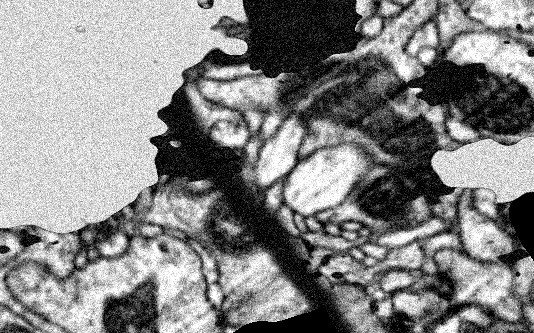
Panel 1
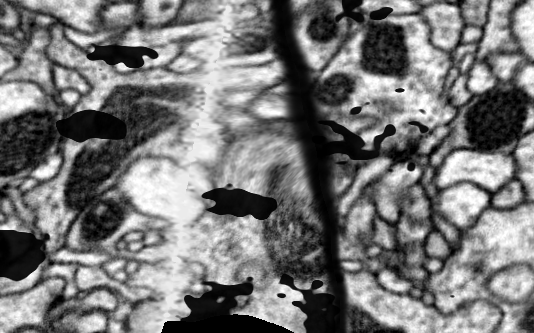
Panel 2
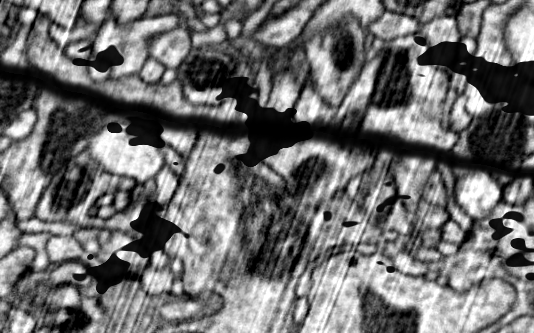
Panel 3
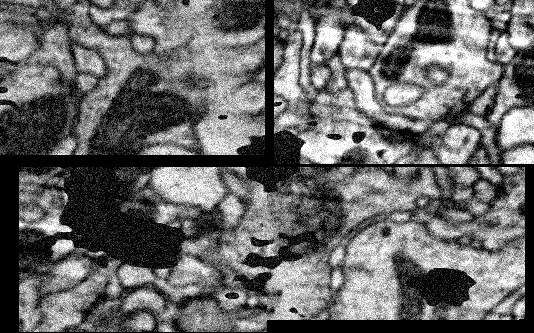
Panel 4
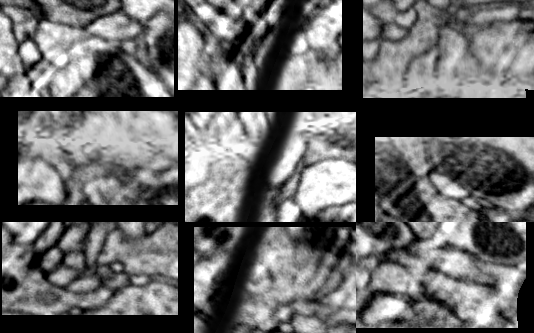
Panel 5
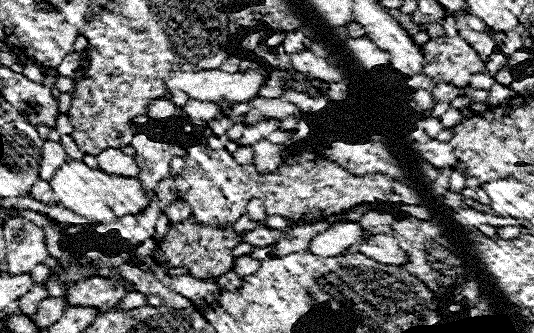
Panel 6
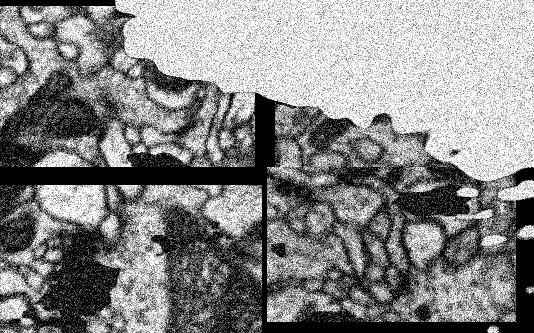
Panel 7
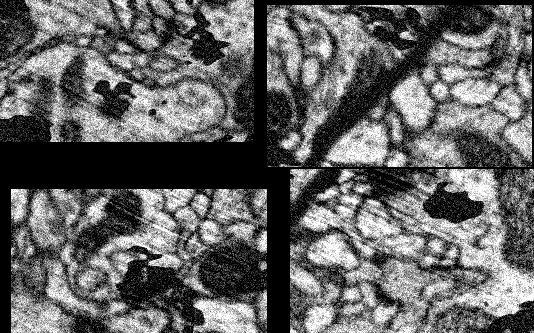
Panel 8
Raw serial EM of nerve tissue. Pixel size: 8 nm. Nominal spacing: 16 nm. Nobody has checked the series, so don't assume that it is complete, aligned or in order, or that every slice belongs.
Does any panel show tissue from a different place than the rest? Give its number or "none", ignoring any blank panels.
6

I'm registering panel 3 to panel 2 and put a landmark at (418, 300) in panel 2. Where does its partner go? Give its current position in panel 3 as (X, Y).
(432, 281)

